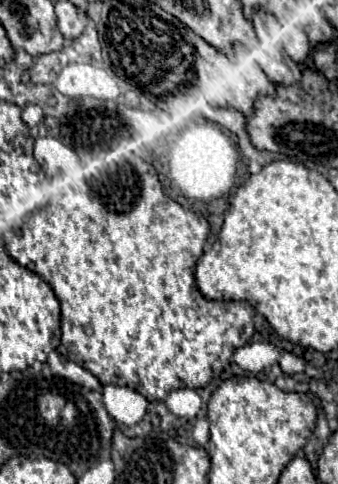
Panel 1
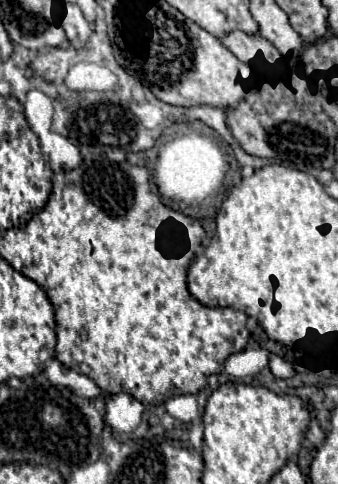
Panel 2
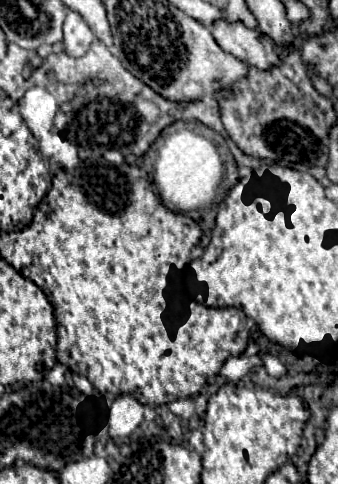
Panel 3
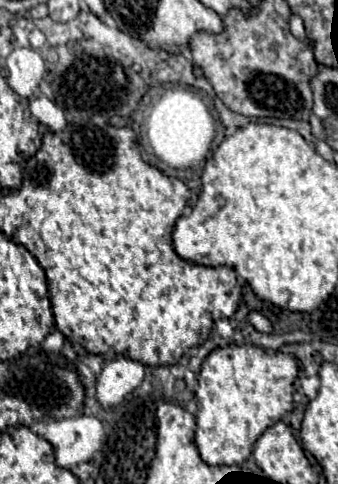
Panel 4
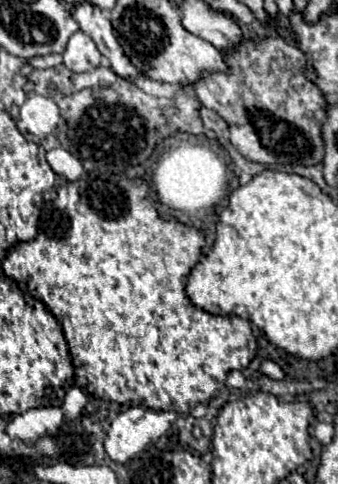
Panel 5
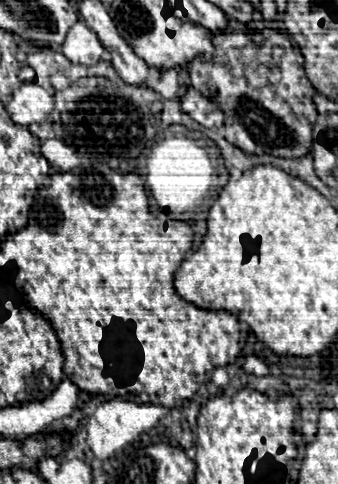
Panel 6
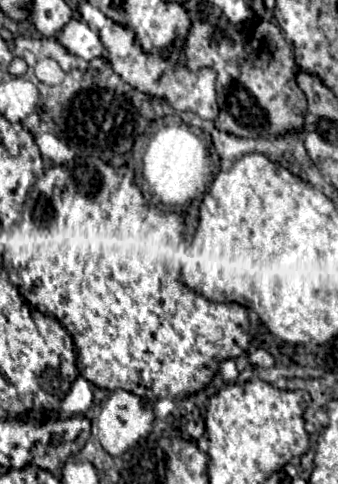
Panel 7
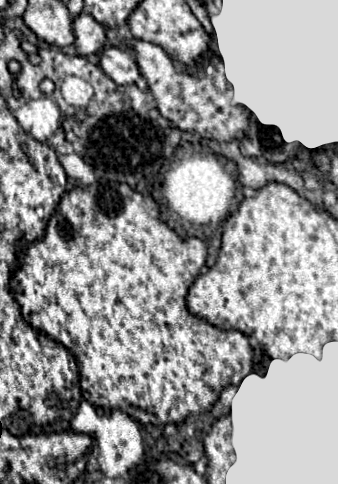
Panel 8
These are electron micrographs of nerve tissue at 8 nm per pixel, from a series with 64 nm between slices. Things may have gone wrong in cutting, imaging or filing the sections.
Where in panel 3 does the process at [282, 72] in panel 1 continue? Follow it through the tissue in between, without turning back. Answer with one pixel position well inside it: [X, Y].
[250, 46]

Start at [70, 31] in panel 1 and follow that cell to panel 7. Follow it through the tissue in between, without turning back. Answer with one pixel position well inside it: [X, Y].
[78, 37]

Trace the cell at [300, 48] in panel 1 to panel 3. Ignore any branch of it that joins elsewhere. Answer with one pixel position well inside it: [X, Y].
[264, 5]

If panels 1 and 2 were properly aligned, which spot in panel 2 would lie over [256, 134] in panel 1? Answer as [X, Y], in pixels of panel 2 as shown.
[251, 138]

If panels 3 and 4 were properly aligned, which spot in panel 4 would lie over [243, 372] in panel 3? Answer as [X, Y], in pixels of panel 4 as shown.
[236, 330]

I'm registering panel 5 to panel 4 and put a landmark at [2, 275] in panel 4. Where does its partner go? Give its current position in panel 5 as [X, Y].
[18, 325]

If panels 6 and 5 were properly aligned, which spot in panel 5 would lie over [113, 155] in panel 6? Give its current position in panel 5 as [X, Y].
[120, 164]

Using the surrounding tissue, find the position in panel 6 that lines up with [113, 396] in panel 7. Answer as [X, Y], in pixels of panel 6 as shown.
[100, 402]

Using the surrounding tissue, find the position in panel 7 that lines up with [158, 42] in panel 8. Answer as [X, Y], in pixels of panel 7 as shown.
[127, 17]

